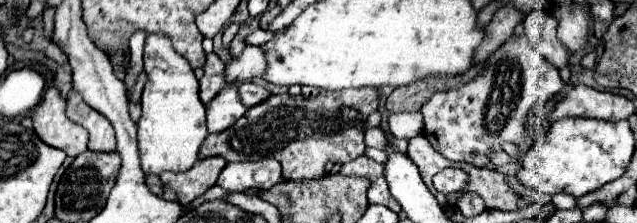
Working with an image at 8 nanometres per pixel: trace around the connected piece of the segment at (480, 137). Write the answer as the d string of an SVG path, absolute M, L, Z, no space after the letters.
M512 35L488 59L484 69L466 85L434 93L424 105L424 137L446 159L470 165L488 165L488 153L500 151L502 143L520 143L526 139L526 117L536 103L544 103L556 91L564 89L558 69L532 53L526 35Z

